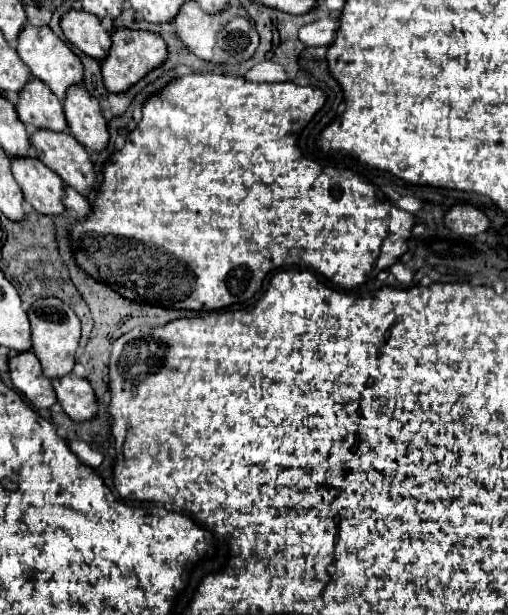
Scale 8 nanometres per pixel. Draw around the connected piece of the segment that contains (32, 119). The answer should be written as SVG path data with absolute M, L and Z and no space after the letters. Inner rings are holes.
M30 77L30 85L18 93L16 113L24 125L34 125L40 129L66 131L66 119L60 99L50 91L48 85Z

